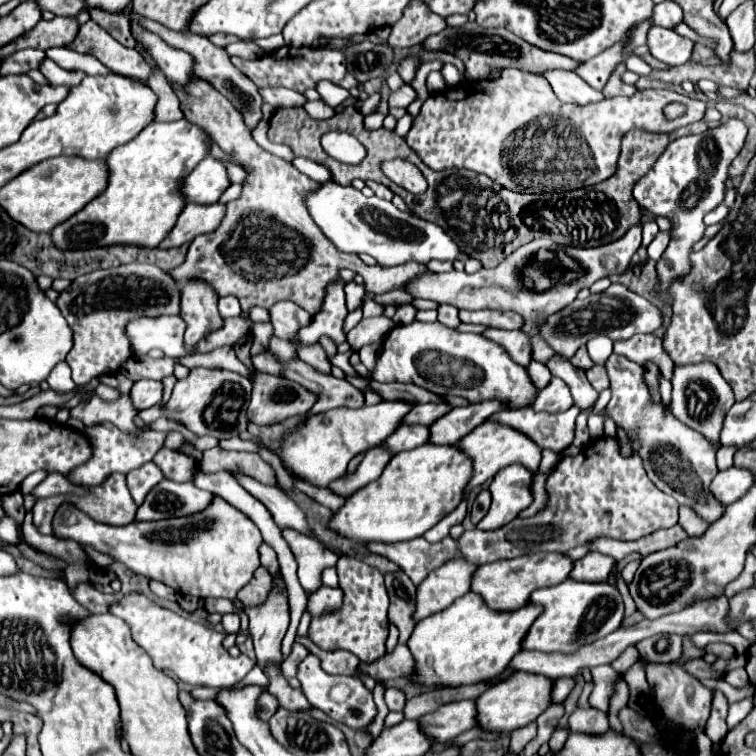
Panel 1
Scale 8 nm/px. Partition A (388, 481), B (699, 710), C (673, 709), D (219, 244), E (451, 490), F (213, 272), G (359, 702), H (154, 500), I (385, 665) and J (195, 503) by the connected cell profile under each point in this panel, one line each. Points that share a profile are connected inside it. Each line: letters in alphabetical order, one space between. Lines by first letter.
A E
B C
D F
G
H J
I

